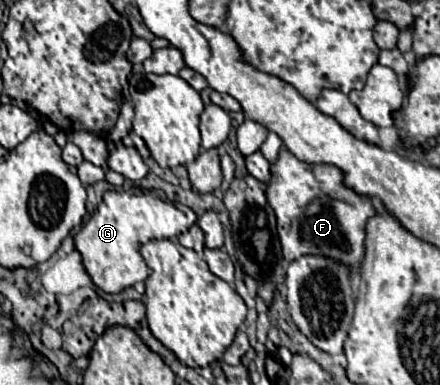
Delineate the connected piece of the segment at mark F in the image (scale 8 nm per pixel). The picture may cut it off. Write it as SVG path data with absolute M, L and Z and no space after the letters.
M285 146L279 160L271 164L271 182L267 200L277 216L277 232L283 258L287 262L299 256L325 256L355 272L365 256L365 224L375 216L371 200L343 186L341 170L335 166L313 166L297 160Z

